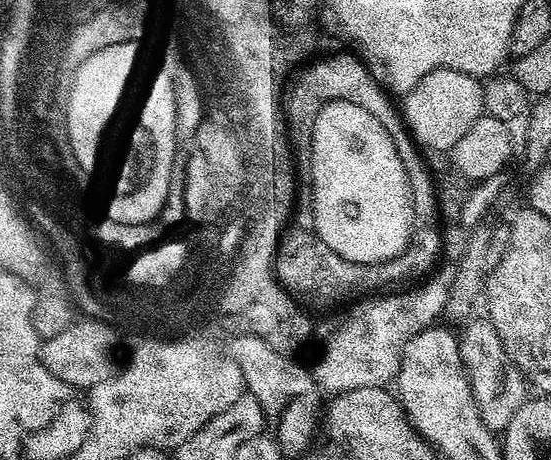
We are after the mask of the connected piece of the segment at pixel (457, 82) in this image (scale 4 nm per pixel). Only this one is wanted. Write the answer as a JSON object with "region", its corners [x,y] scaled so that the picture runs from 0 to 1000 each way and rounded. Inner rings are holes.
{"region":[[[791,148],[782,161],[775,161],[757,180],[746,198],[733,202],[735,235],[731,233],[731,259],[759,315],[766,324],[788,322],[813,333],[855,283],[855,274],[875,252],[880,241],[877,230],[875,176],[864,165],[849,165],[833,152],[817,148]]]}

